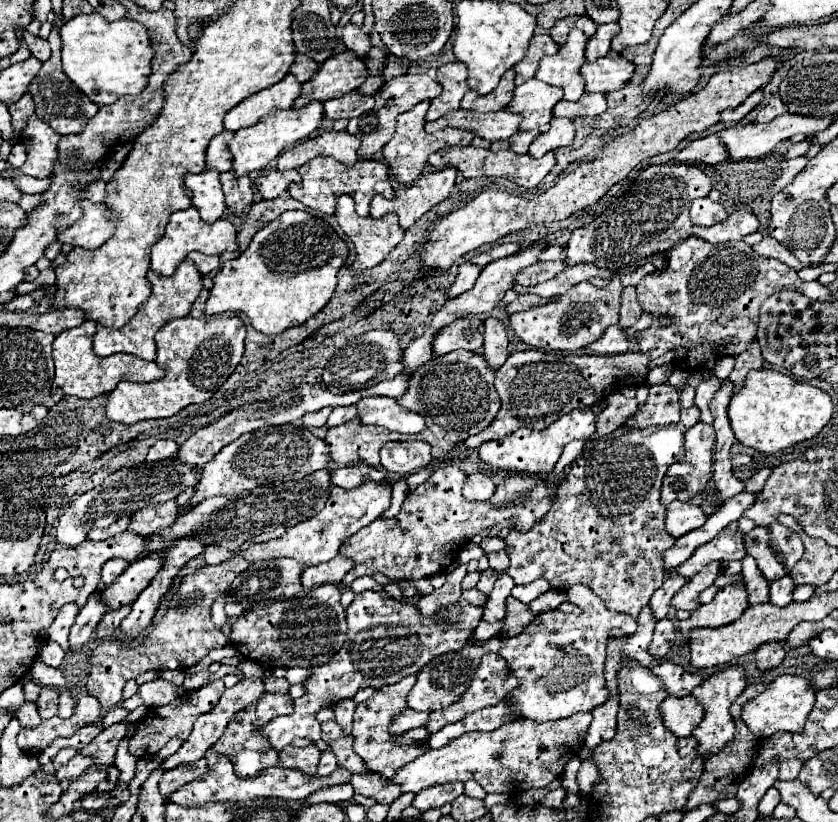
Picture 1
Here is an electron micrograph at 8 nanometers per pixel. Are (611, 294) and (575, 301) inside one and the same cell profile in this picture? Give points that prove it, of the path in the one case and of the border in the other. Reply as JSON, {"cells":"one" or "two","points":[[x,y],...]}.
{"cells":"one","points":[[592,297]]}

